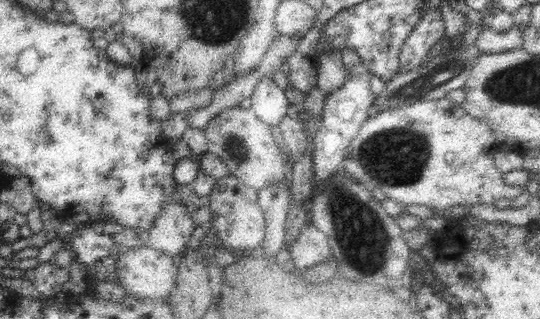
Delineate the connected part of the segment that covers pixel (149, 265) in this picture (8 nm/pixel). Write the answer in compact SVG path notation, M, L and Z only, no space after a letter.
M150 245L128 249L119 255L116 263L118 286L125 288L127 294L137 298L149 298L168 303L176 284L176 263L177 259L169 257Z

